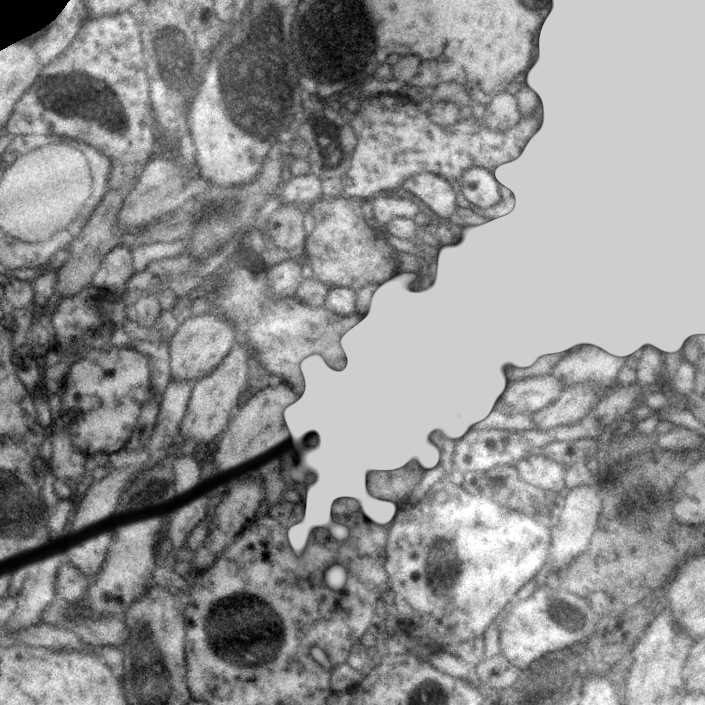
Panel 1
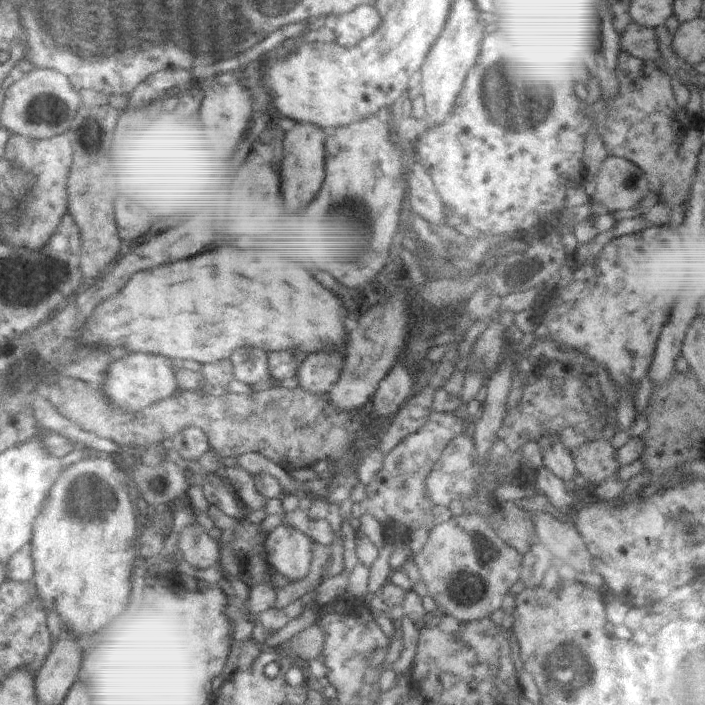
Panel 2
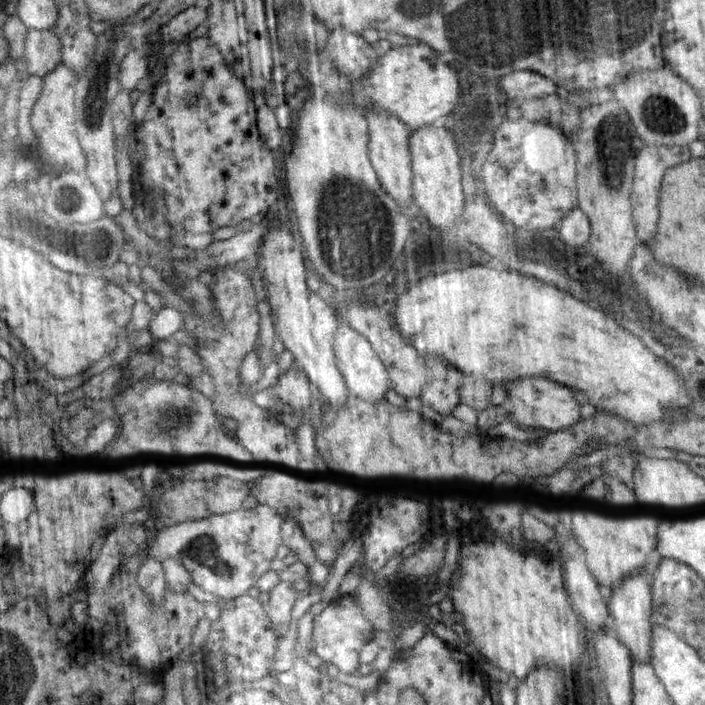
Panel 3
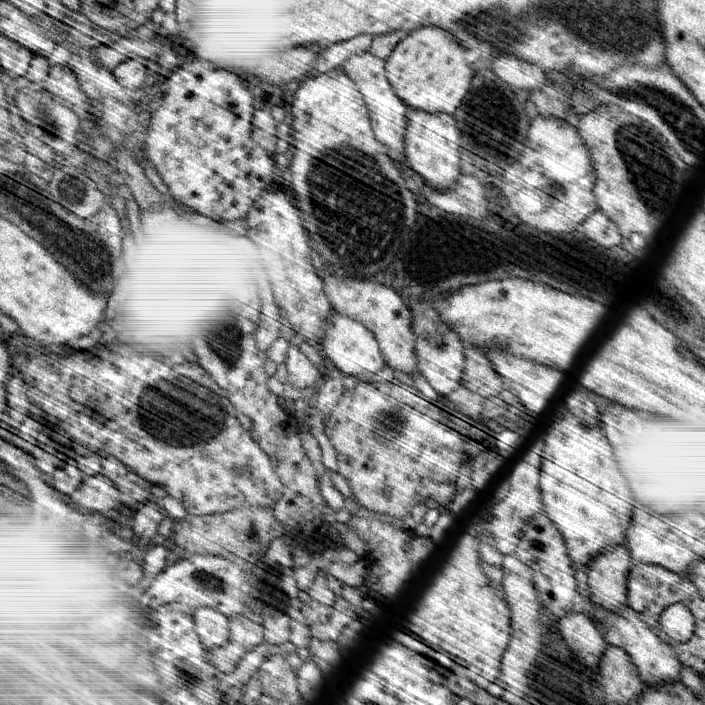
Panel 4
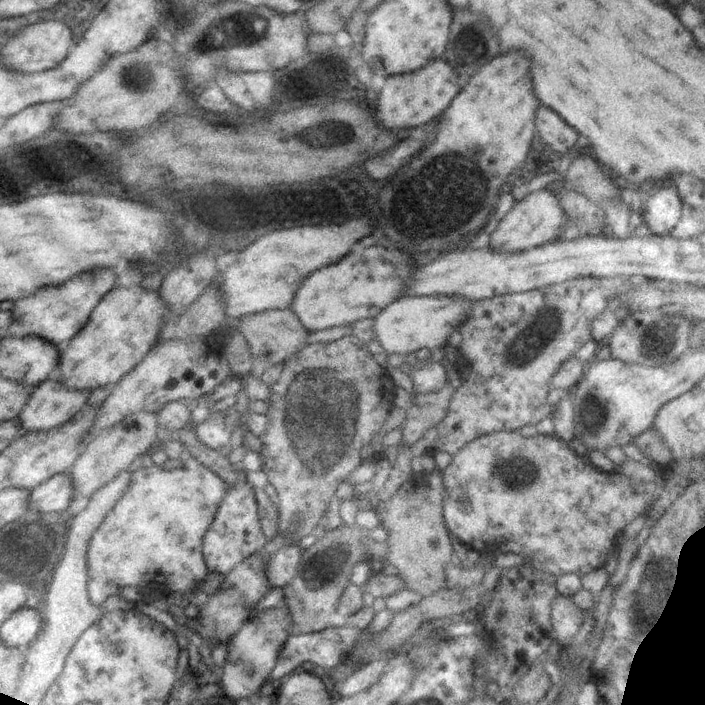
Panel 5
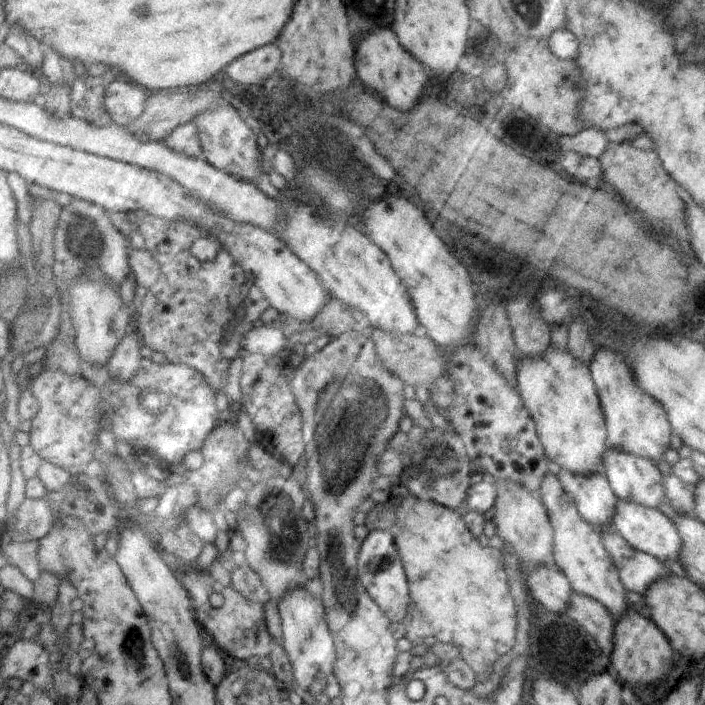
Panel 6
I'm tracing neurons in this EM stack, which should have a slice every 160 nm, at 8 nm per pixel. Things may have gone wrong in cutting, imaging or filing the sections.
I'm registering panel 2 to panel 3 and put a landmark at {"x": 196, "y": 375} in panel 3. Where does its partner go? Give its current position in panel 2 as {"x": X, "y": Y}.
{"x": 507, "y": 360}

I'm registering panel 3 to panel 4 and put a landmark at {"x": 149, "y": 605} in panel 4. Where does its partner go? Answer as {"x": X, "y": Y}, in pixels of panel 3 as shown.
{"x": 131, "y": 573}

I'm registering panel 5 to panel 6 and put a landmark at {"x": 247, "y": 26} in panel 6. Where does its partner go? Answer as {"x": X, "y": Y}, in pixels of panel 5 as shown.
{"x": 583, "y": 99}

